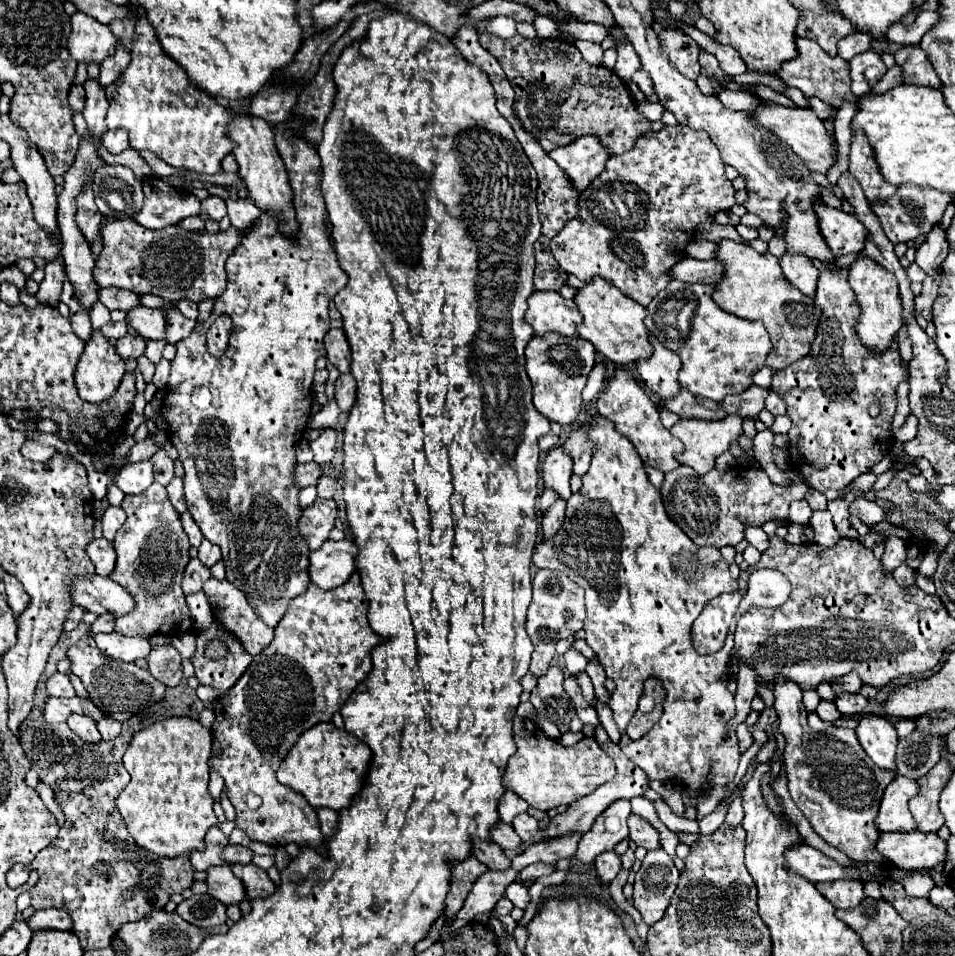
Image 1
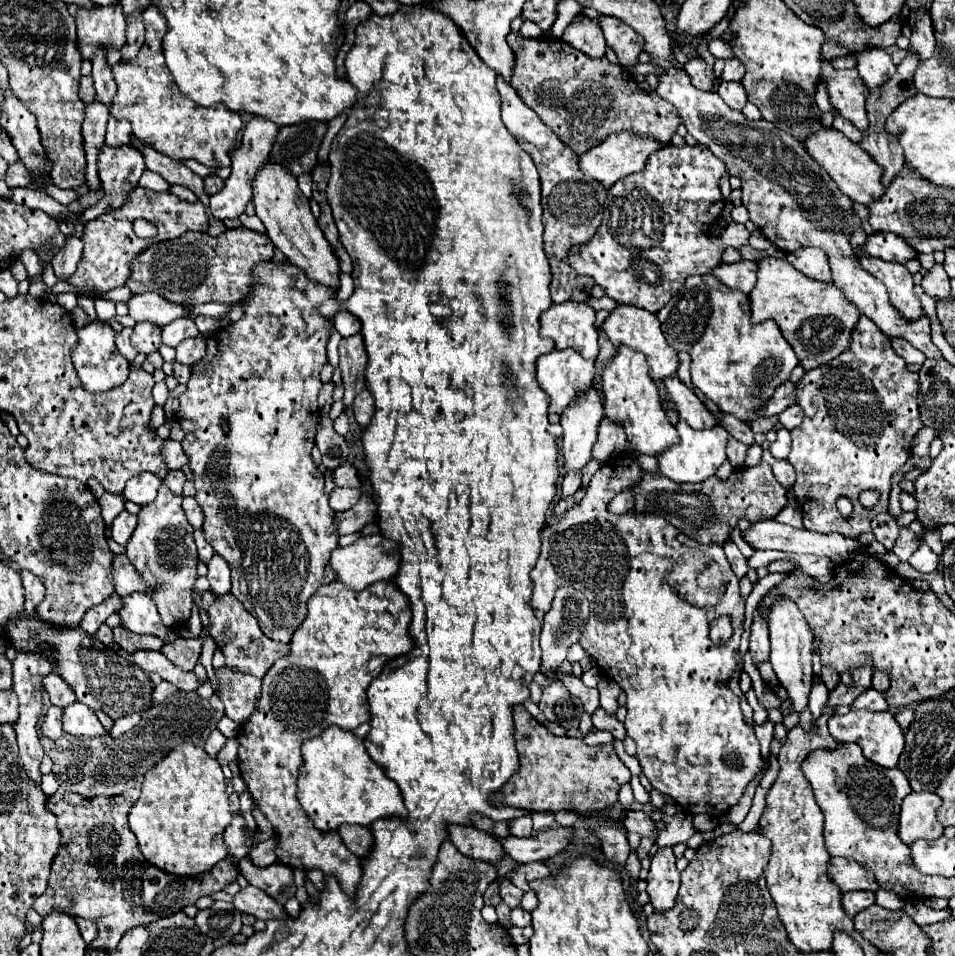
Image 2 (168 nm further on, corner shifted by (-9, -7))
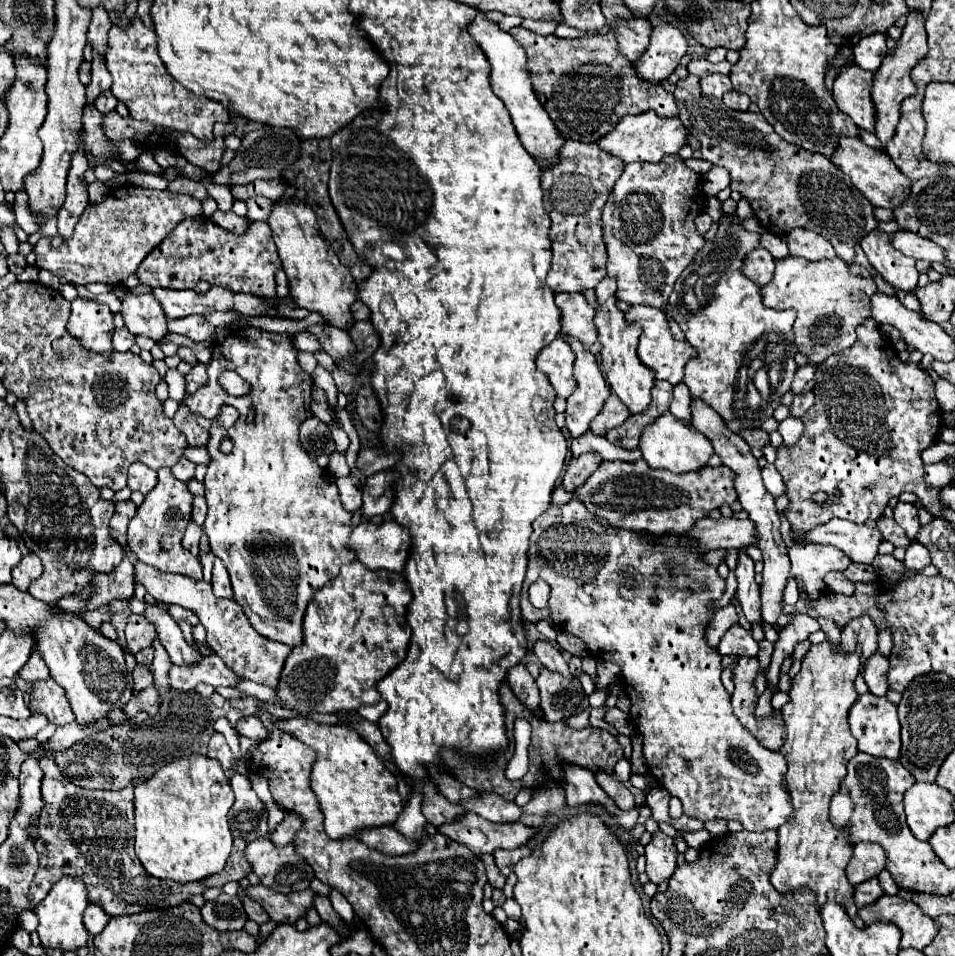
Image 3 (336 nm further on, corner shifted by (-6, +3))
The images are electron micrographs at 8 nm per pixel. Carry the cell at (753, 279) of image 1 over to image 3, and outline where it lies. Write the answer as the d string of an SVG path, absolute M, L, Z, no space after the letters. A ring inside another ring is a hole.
M798 257L776 259L776 269L770 285L762 287L766 307L794 309L794 343L810 363L818 365L834 353L854 345L856 327L870 317L870 297L876 291L872 277L852 275L848 265L834 257L822 261L806 261Z

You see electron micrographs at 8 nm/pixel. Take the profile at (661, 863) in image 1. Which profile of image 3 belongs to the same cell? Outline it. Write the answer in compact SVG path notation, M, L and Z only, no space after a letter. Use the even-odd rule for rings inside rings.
M662 831L652 835L652 841L646 845L646 875L652 883L660 885L668 881L676 869L676 847L674 839Z

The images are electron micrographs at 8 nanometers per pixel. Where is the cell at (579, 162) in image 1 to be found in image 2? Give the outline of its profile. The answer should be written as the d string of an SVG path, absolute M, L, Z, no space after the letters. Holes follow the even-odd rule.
M617 131L613 135L609 135L603 143L599 143L597 147L589 149L585 155L579 157L579 167L581 171L585 171L587 175L593 175L593 179L597 179L599 183L605 183L605 187L611 187L613 183L617 183L619 179L631 175L631 173L637 173L637 171L643 171L645 169L645 163L647 159L663 149L665 145L659 143L653 135L639 135L639 133L633 133L633 131Z

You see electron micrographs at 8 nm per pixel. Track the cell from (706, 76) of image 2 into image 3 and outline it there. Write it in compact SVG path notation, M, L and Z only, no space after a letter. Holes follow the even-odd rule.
M706 73L704 77L700 77L700 87L702 87L702 93L714 95L714 97L722 97L726 91L732 89L730 79L724 73Z

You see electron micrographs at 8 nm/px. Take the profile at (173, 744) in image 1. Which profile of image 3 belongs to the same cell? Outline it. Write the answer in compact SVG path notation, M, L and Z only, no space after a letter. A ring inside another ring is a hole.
M206 755L178 757L160 771L156 771L142 785L134 787L134 817L136 817L136 857L142 861L144 869L158 879L172 879L178 883L200 881L224 869L230 851L232 835L226 815L234 803L234 793L218 761Z

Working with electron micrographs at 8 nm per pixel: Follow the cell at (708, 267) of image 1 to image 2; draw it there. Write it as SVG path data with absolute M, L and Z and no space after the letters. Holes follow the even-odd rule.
M741 261L735 265L721 263L713 273L731 289L739 289L743 293L751 293L757 283L757 263L755 261Z

